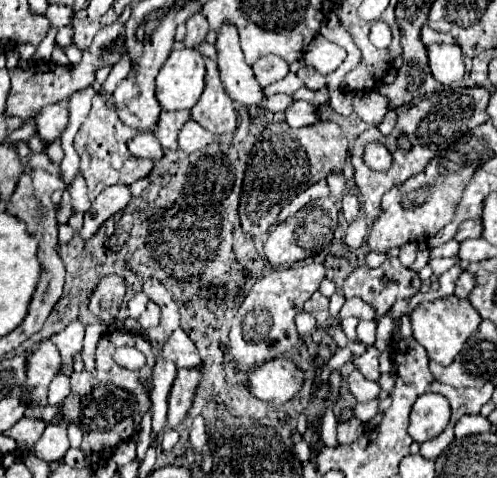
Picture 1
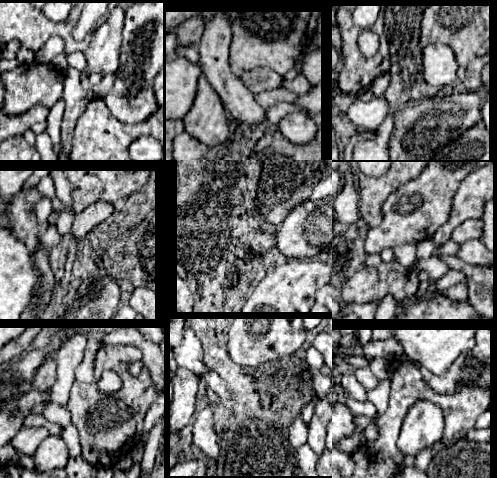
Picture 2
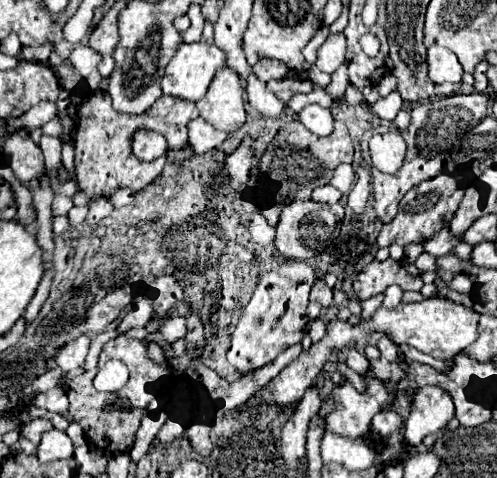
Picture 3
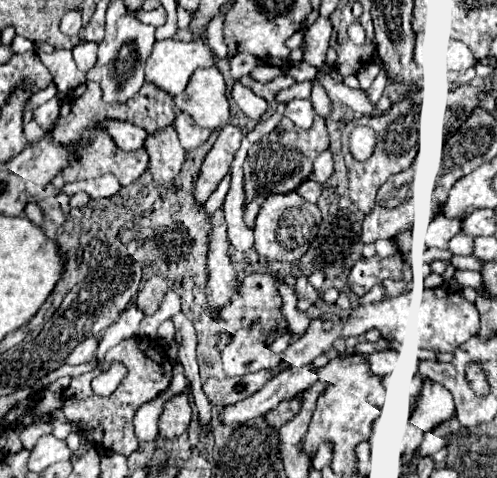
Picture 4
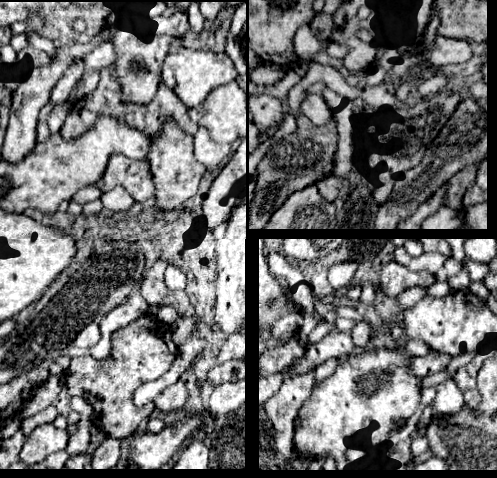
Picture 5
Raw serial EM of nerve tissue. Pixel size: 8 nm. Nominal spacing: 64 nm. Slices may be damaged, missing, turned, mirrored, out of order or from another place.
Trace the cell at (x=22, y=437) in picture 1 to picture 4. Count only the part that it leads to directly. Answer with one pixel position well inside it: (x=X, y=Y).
(x=29, y=436)

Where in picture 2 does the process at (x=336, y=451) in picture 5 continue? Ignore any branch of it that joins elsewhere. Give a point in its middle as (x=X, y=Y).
(x=340, y=422)

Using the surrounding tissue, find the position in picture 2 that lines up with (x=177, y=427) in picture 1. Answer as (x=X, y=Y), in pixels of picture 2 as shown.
(x=181, y=425)

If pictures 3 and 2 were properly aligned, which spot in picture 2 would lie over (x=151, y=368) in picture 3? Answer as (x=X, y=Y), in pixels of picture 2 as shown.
(x=147, y=374)

